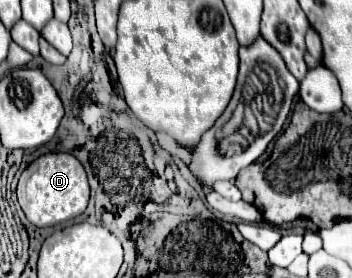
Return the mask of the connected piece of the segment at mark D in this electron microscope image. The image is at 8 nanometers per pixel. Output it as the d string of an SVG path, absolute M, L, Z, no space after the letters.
M46 153L32 161L18 181L18 203L26 219L36 227L54 227L80 217L86 211L90 187L82 163L70 153Z

